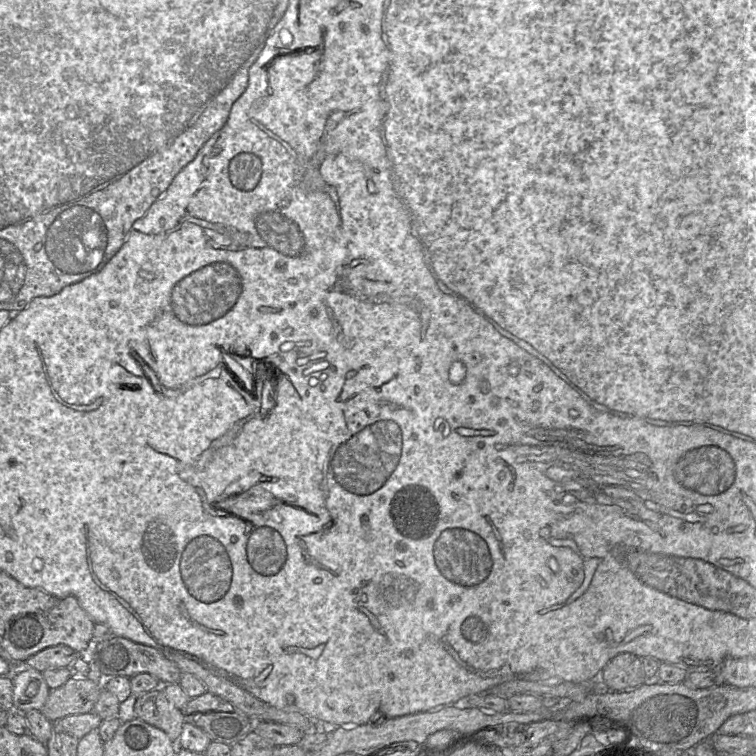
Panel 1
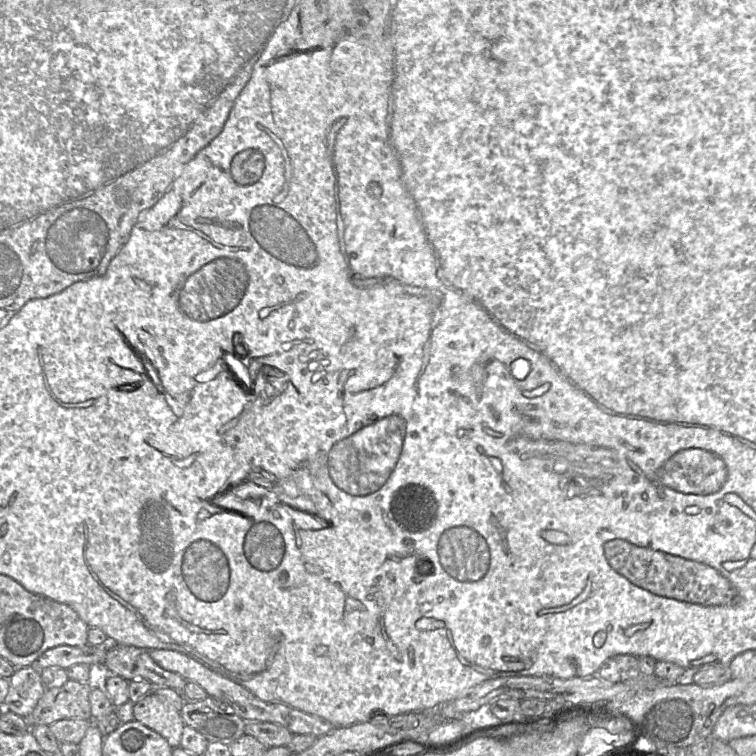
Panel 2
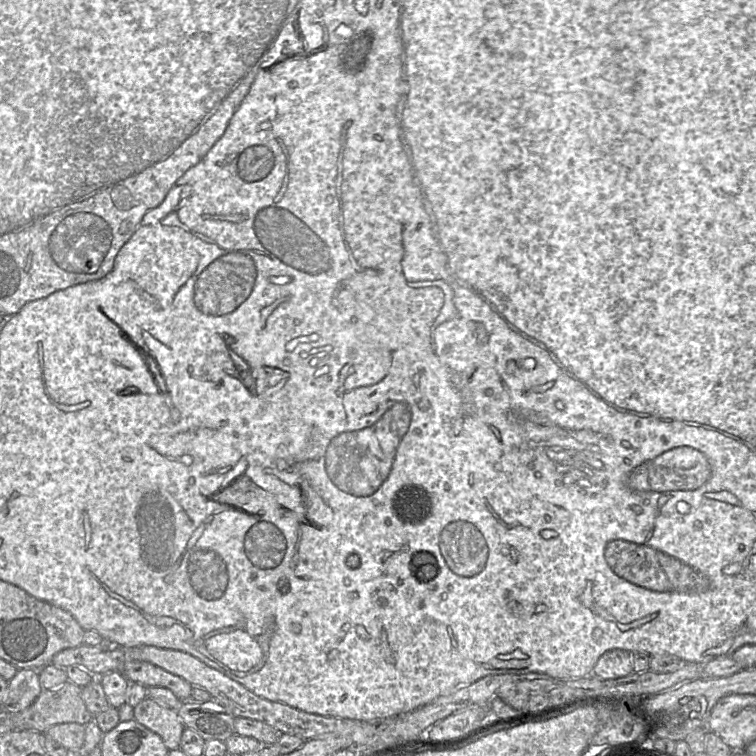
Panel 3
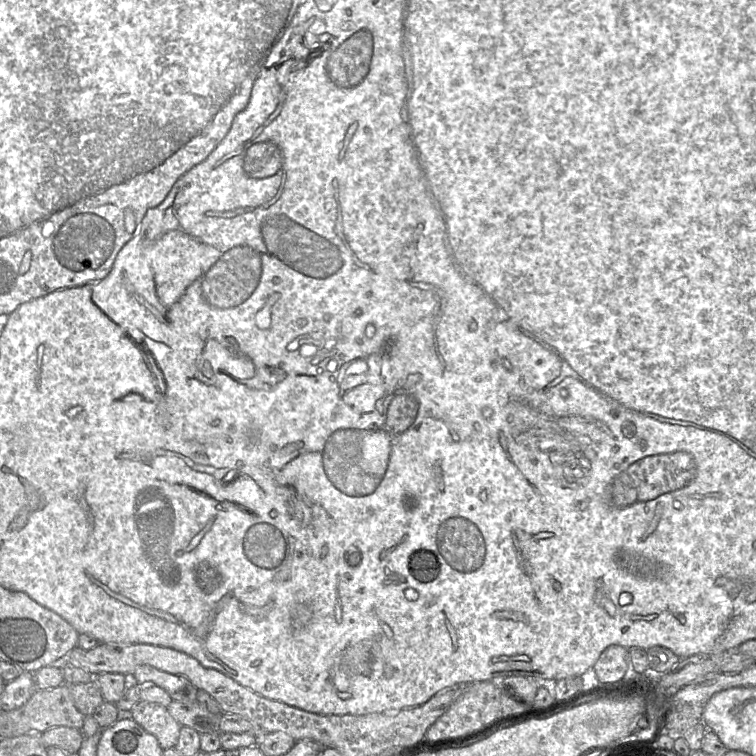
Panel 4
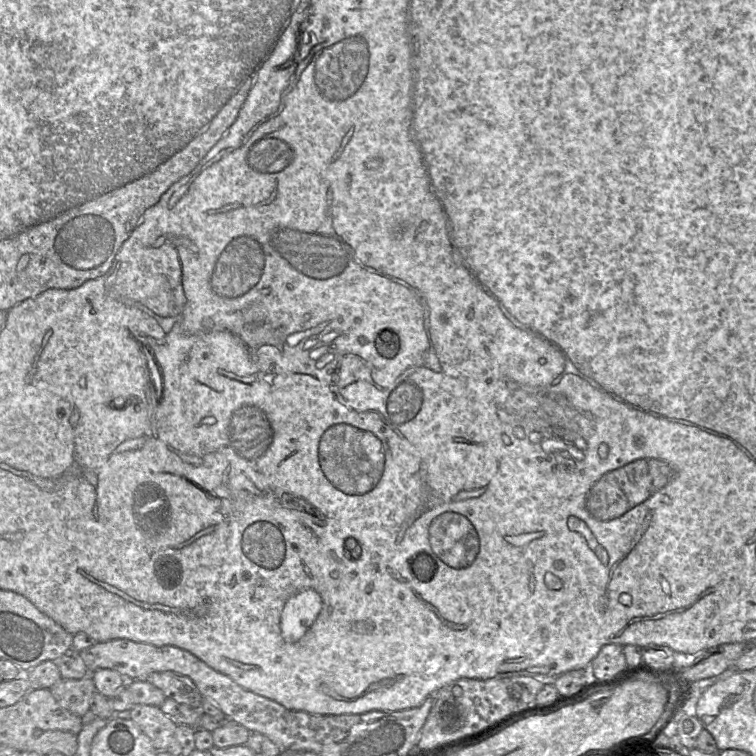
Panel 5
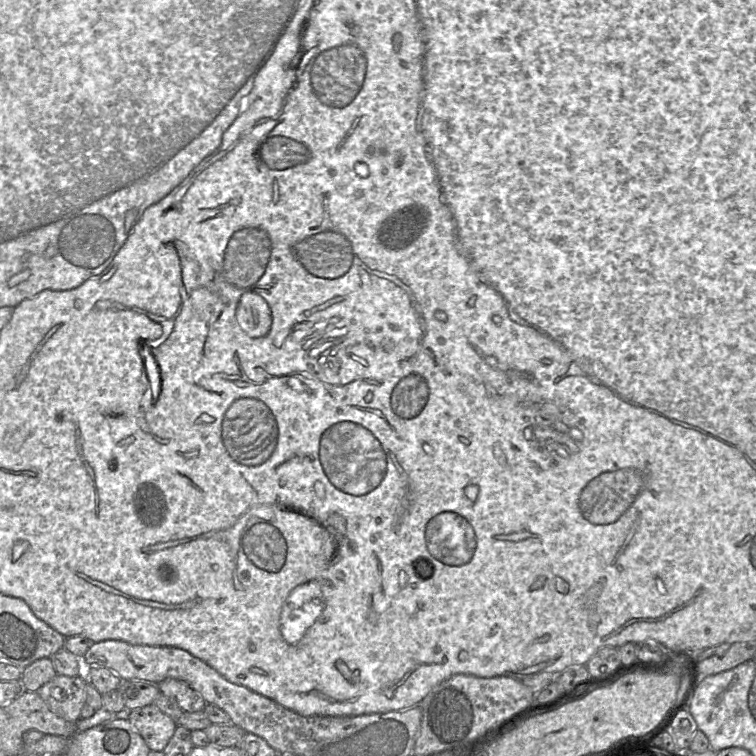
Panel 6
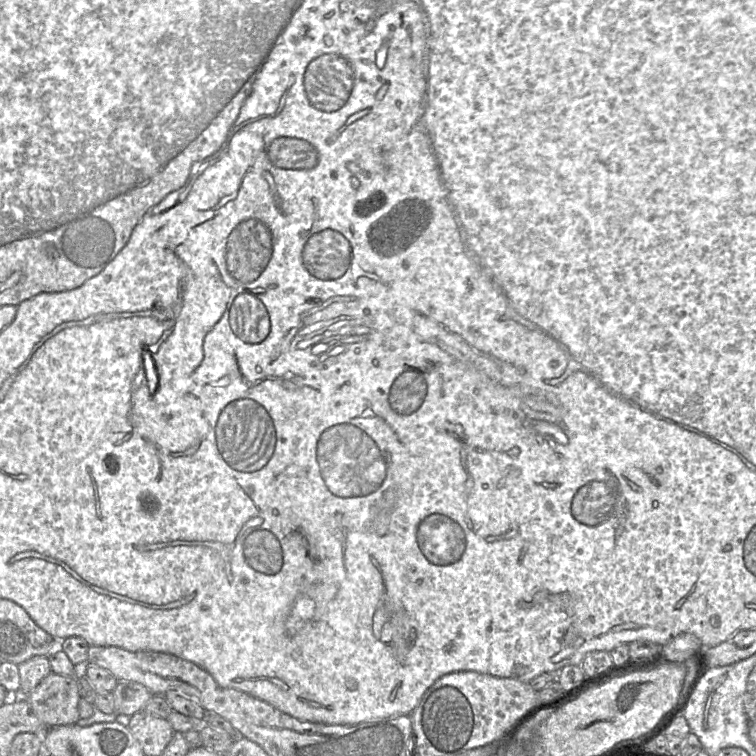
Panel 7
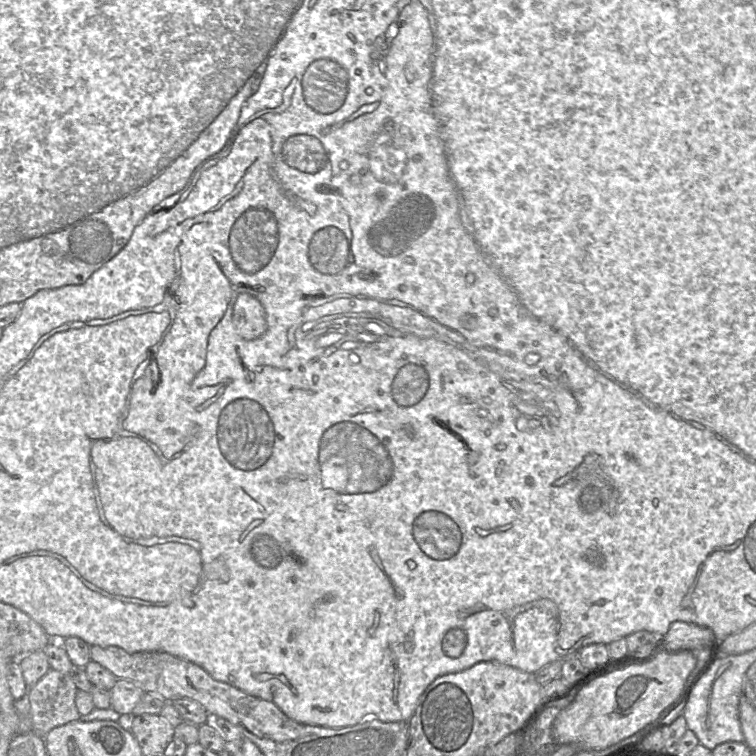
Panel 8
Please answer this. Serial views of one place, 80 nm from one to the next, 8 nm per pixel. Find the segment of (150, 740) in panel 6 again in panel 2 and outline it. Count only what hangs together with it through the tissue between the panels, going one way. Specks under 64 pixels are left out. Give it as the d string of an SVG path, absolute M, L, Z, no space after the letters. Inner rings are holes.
M150 692L134 704L134 720L160 734L174 749L180 746L185 726L180 712L164 697Z

